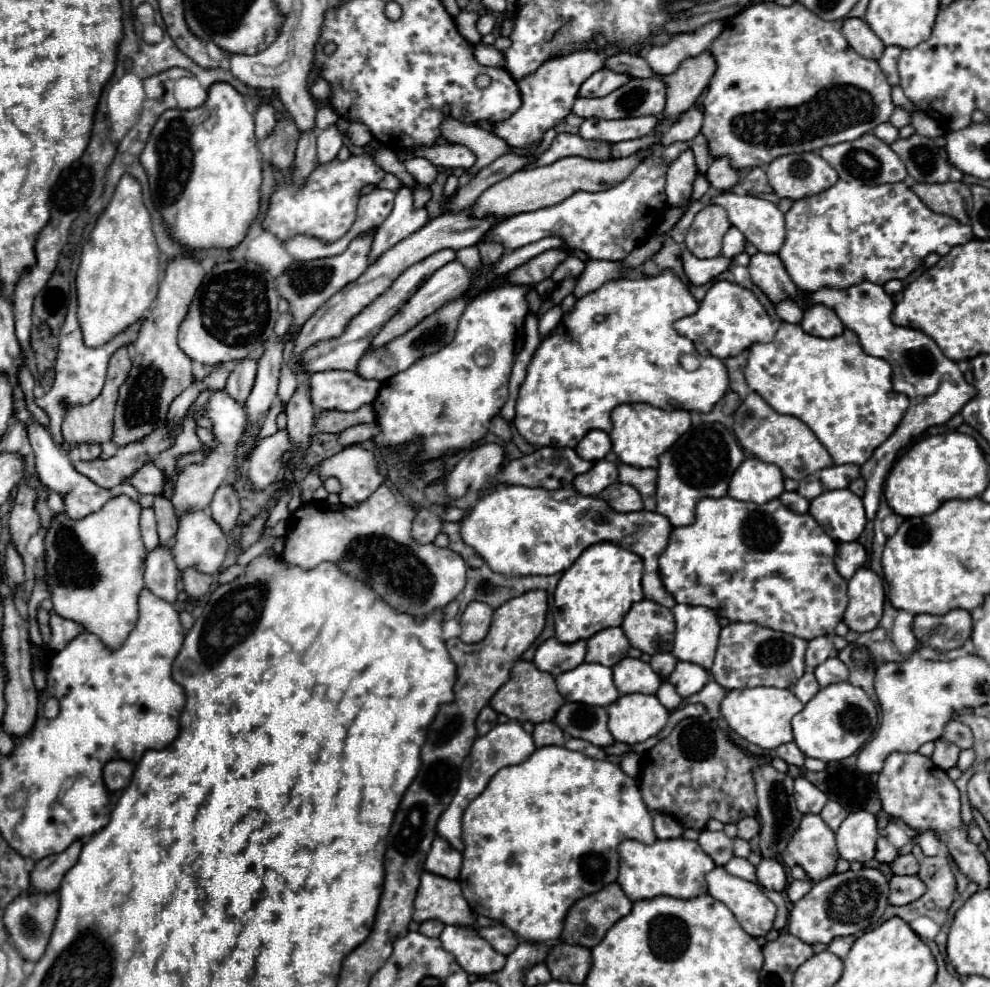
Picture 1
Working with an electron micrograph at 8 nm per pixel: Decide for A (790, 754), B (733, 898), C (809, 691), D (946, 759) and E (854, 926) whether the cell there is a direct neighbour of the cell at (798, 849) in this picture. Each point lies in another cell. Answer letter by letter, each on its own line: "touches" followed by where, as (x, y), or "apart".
A: apart
B: apart
C: apart
D: apart
E: touches (822, 878)

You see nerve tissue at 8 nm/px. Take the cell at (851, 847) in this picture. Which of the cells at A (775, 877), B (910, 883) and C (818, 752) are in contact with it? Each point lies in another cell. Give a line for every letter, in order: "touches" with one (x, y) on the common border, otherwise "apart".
A: apart
B: apart
C: apart

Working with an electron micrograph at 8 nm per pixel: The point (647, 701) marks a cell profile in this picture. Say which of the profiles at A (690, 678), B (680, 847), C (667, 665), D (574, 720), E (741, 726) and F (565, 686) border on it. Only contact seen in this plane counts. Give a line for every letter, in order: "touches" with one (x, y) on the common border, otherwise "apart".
A: apart
B: apart
C: apart
D: touches (607, 725)
E: apart
F: touches (613, 702)

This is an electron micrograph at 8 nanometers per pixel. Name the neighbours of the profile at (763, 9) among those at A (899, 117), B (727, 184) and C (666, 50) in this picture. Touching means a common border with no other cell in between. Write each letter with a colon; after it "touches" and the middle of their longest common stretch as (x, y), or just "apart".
A: touches (891, 114)
B: touches (728, 162)
C: touches (718, 35)

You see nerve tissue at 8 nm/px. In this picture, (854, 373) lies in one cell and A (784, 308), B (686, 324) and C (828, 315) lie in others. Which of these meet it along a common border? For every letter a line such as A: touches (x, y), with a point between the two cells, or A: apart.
A: touches (789, 322)
B: touches (765, 342)
C: touches (820, 336)

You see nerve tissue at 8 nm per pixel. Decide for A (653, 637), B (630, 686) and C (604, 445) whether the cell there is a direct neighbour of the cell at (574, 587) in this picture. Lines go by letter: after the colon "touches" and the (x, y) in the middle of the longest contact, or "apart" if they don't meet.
A: touches (628, 610)
B: apart
C: apart

